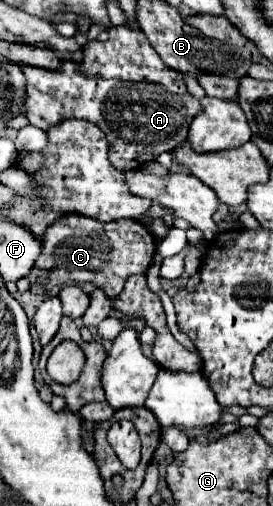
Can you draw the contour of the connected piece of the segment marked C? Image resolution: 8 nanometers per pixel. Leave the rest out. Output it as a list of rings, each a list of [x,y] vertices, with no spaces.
[[[63,214],[45,230],[43,252],[27,276],[31,282],[29,292],[33,296],[47,296],[53,286],[91,282],[109,298],[117,298],[129,276],[145,274],[153,260],[155,242],[149,228],[131,218],[97,222],[79,214]]]

